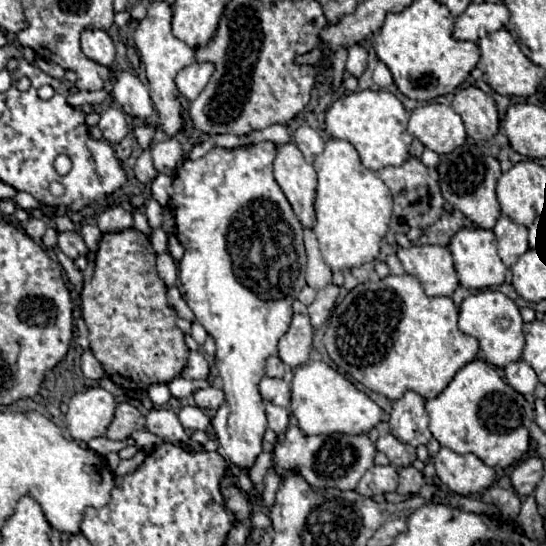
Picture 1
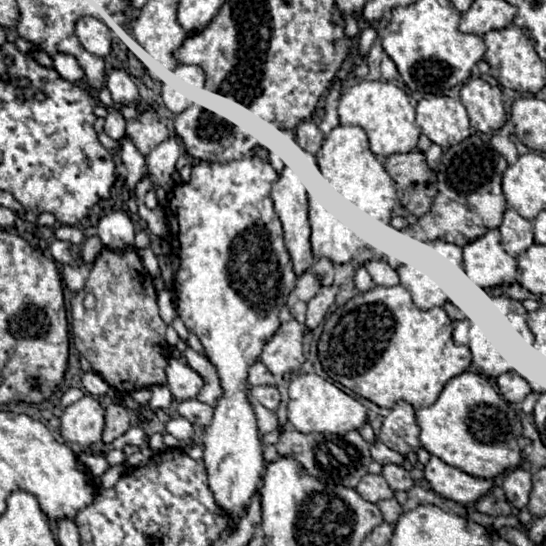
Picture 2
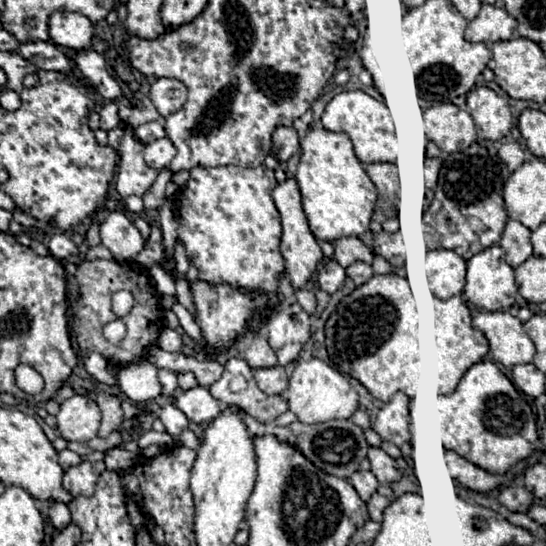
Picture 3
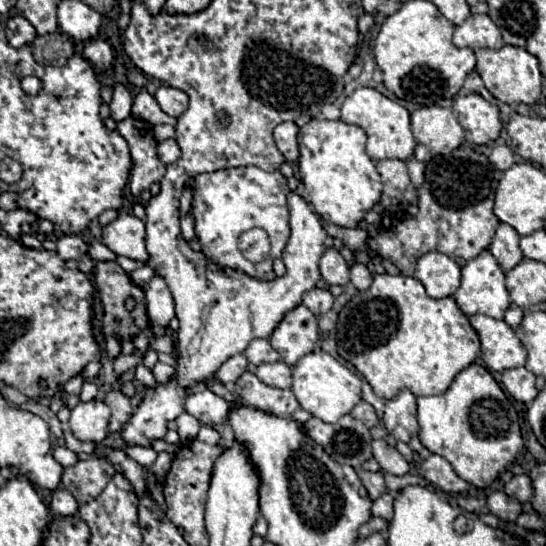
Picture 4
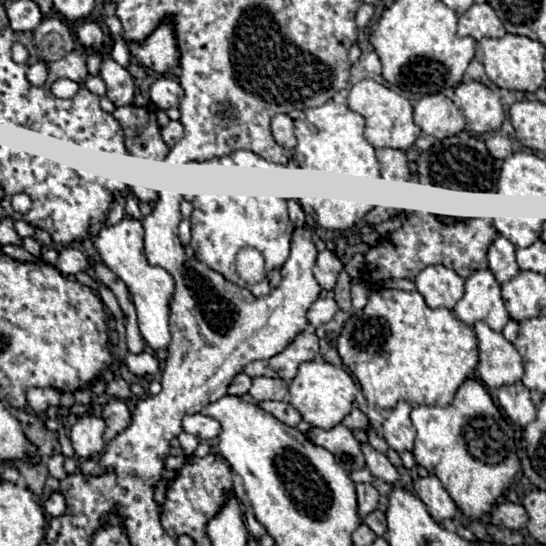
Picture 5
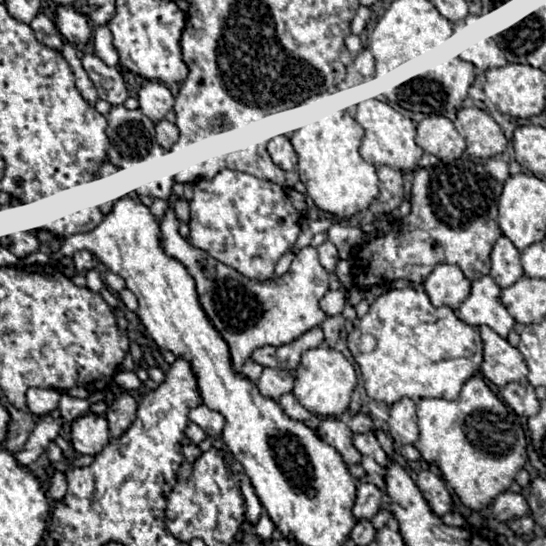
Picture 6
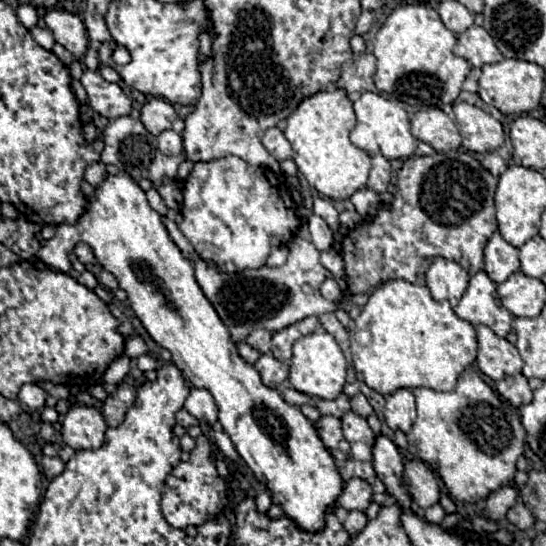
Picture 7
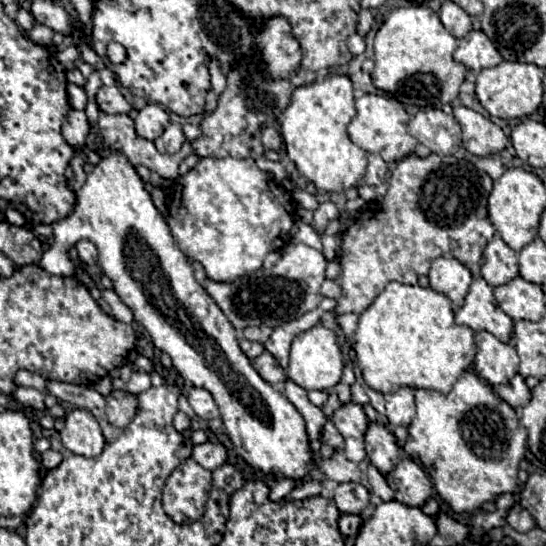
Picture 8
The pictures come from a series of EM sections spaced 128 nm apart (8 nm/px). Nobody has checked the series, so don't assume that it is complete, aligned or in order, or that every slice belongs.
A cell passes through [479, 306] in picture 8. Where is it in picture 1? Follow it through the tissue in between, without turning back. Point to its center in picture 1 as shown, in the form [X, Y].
[475, 251]

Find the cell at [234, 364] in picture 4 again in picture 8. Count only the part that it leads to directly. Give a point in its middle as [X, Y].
[253, 350]

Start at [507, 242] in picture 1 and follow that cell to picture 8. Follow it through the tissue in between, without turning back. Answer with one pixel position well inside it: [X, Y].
[500, 262]

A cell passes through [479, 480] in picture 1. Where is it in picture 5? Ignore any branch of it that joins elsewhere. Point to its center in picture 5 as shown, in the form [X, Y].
[431, 492]

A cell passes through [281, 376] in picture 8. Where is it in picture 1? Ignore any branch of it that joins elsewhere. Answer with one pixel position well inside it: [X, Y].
[278, 391]

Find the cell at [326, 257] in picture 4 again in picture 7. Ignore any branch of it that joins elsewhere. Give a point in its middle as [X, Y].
[322, 237]

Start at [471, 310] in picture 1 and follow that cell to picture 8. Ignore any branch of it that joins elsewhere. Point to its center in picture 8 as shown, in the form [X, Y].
[498, 363]

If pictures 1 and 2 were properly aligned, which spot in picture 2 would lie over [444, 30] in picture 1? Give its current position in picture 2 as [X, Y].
[451, 22]

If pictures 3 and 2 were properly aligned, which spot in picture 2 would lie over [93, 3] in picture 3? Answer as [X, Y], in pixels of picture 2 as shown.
[108, 0]

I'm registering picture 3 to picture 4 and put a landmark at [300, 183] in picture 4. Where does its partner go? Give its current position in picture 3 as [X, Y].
[291, 185]

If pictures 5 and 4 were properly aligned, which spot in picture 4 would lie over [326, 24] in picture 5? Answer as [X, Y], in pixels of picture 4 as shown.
[325, 31]

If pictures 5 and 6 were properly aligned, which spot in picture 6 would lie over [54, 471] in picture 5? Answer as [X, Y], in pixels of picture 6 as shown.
[60, 467]

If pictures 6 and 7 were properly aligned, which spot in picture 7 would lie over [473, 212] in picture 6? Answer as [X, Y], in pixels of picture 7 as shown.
[469, 204]

